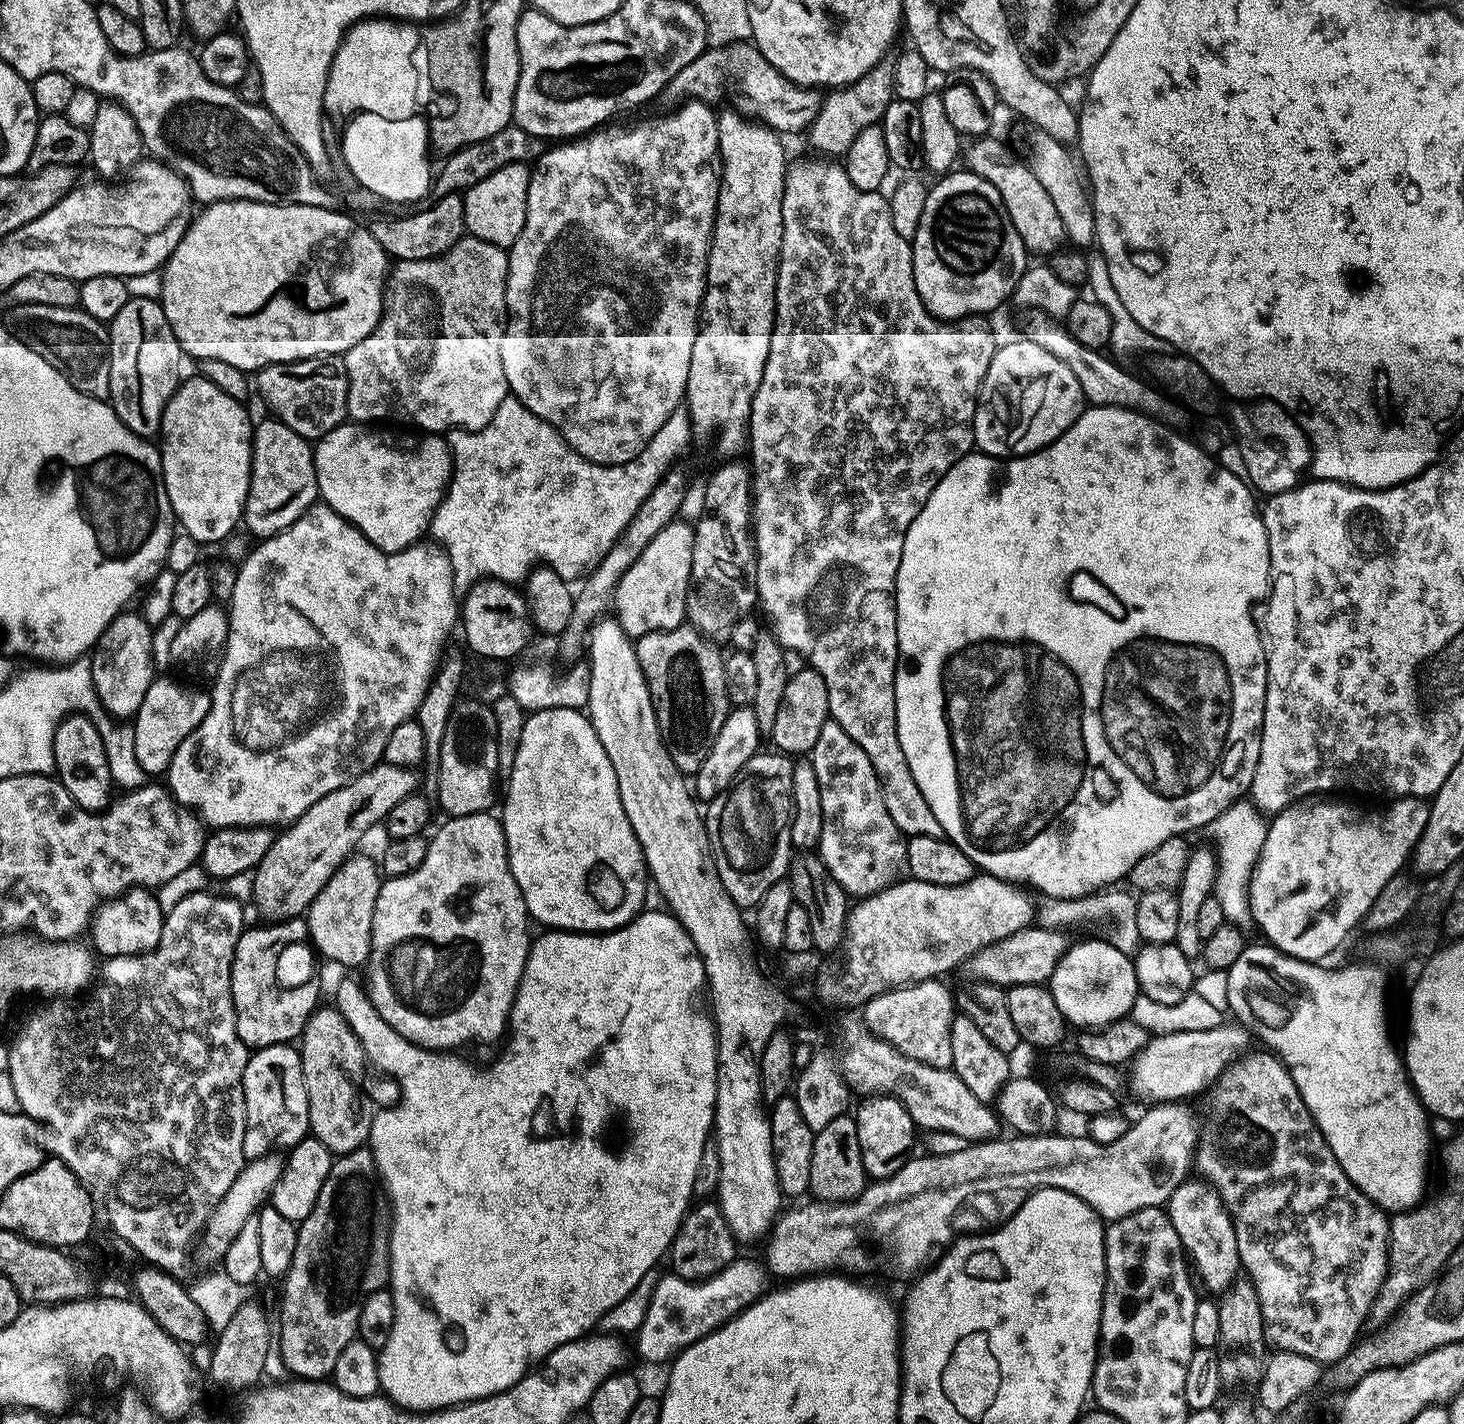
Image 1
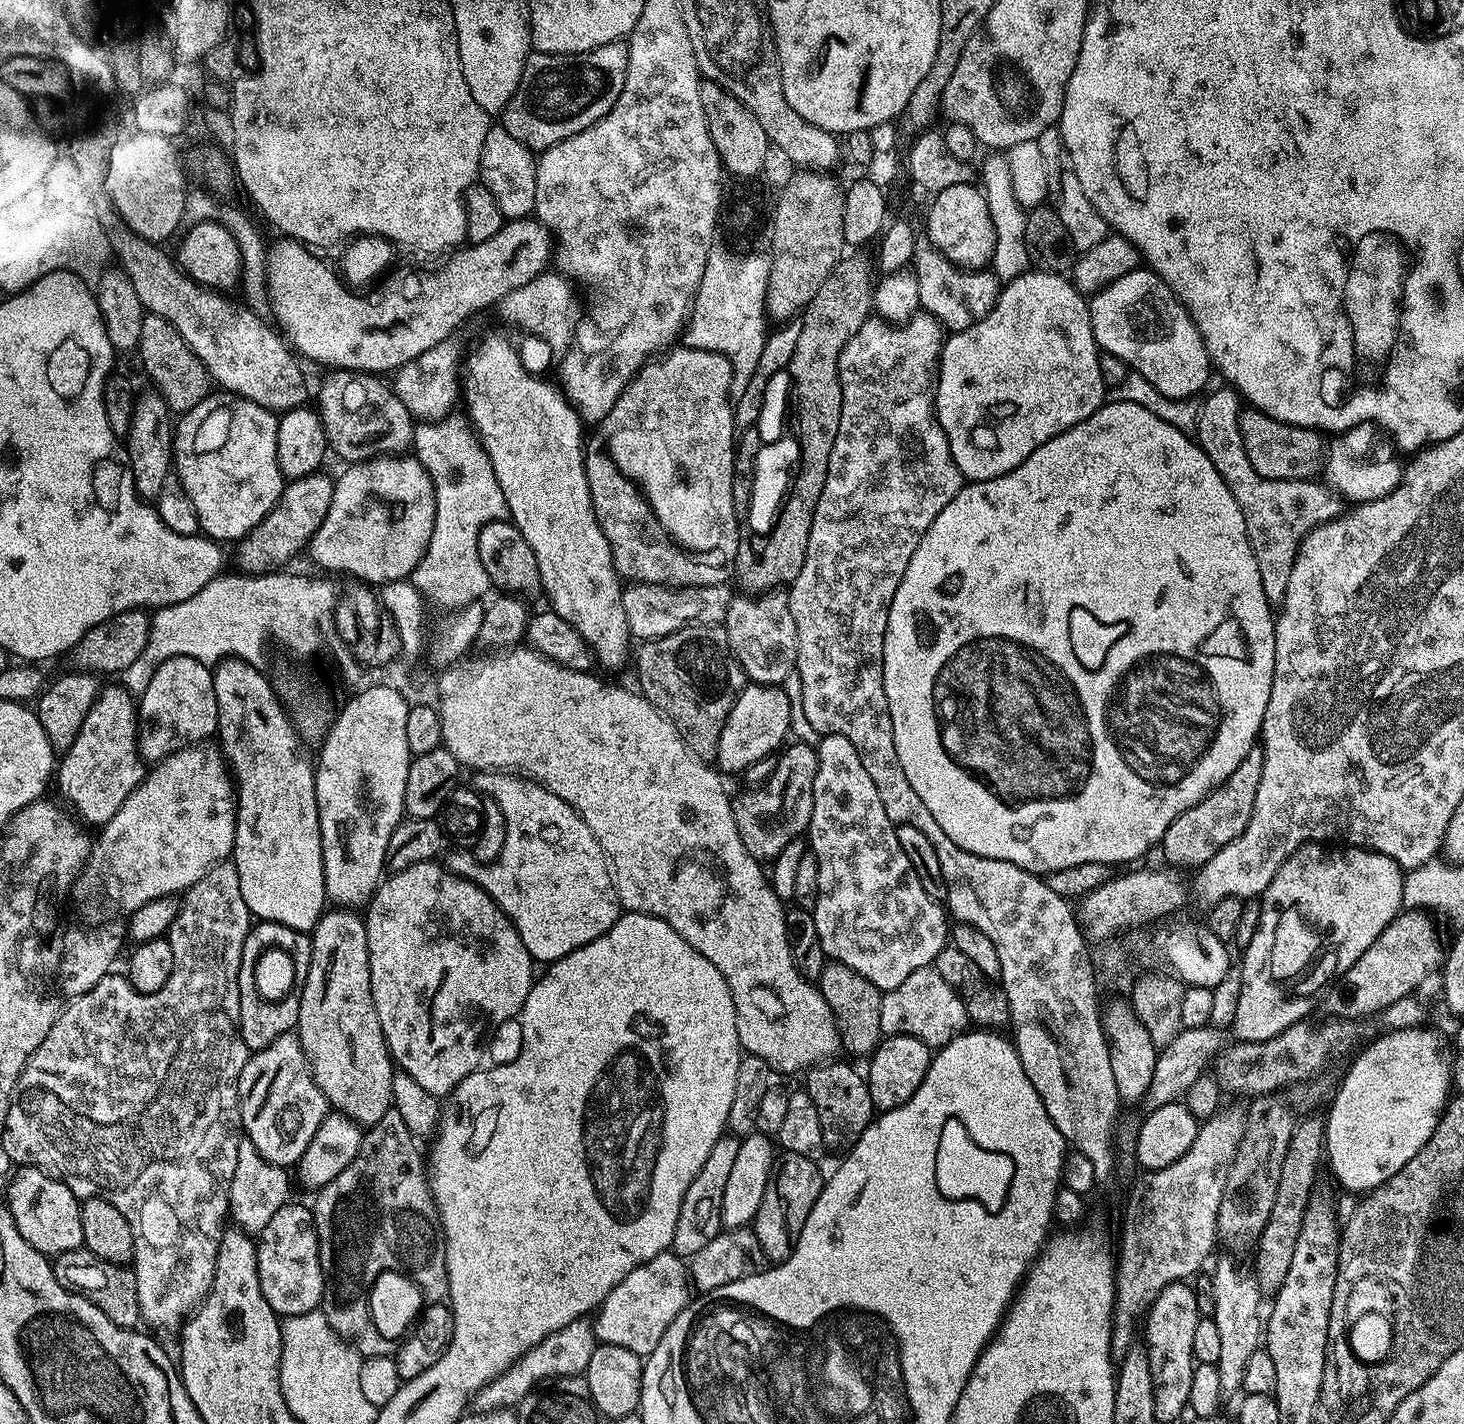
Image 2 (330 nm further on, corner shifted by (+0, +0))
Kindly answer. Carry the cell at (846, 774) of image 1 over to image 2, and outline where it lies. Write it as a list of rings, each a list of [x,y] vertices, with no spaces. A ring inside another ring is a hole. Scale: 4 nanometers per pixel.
[[[821,736],[816,754],[818,774],[814,774],[814,806],[806,833],[807,843],[818,862],[818,898],[816,907],[811,909],[814,926],[818,926],[818,938],[822,942],[824,955],[829,961],[850,966],[850,970],[858,970],[858,974],[862,974],[862,978],[870,978],[870,982],[874,982],[874,986],[880,989],[881,993],[886,993],[894,990],[894,986],[902,986],[902,982],[906,982],[906,978],[910,978],[910,974],[914,974],[914,970],[922,970],[935,965],[936,955],[949,943],[950,924],[949,921],[944,921],[946,912],[941,901],[930,898],[930,894],[926,894],[926,890],[922,890],[922,882],[918,882],[918,874],[914,874],[914,866],[910,866],[910,858],[906,858],[902,846],[898,846],[897,825],[893,824],[890,818],[886,818],[882,798],[878,798],[878,790],[874,786],[870,774],[866,774],[866,766],[862,766],[862,758],[858,758],[858,750],[854,750],[851,742],[841,736]]]

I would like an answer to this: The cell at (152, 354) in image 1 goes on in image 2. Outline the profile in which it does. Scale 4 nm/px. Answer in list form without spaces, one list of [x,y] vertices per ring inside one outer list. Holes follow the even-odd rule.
[[[148,390],[135,401],[133,418],[126,437],[128,464],[134,474],[136,492],[145,501],[155,501],[174,468],[174,416],[160,393]]]

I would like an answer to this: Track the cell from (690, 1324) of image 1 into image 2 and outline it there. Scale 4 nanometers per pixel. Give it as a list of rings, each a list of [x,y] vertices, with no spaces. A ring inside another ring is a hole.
[[[669,1250],[650,1258],[650,1262],[640,1264],[610,1294],[600,1305],[594,1316],[594,1327],[597,1341],[601,1344],[626,1346],[641,1358],[647,1358],[662,1342],[662,1334],[678,1318],[678,1314],[690,1302],[690,1268],[681,1257]]]

